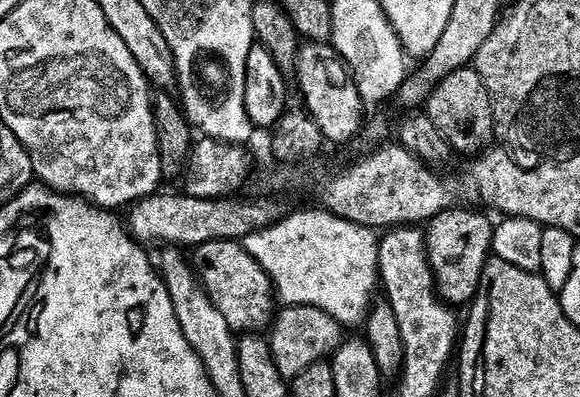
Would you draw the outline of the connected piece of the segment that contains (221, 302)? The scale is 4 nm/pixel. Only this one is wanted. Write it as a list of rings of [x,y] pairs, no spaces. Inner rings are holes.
[[[215,239],[199,243],[191,252],[190,262],[196,278],[206,289],[210,301],[214,301],[218,313],[226,317],[226,325],[230,325],[232,332],[259,332],[271,324],[274,318],[272,281],[262,269],[262,265],[244,250],[241,240]]]

